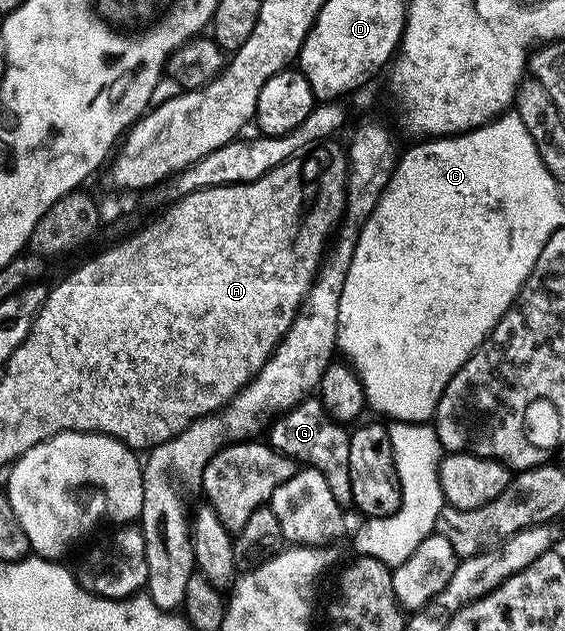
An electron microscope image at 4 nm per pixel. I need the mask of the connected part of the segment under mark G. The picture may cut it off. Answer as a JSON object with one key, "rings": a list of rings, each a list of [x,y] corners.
{"rings":[[[317,398],[303,400],[287,412],[282,413],[270,425],[269,443],[278,452],[284,452],[290,460],[300,465],[316,468],[325,474],[325,482],[329,482],[329,490],[333,490],[333,498],[347,506],[351,504],[351,483],[349,482],[349,442],[351,432],[344,425],[331,419],[331,415],[321,406]]]}

